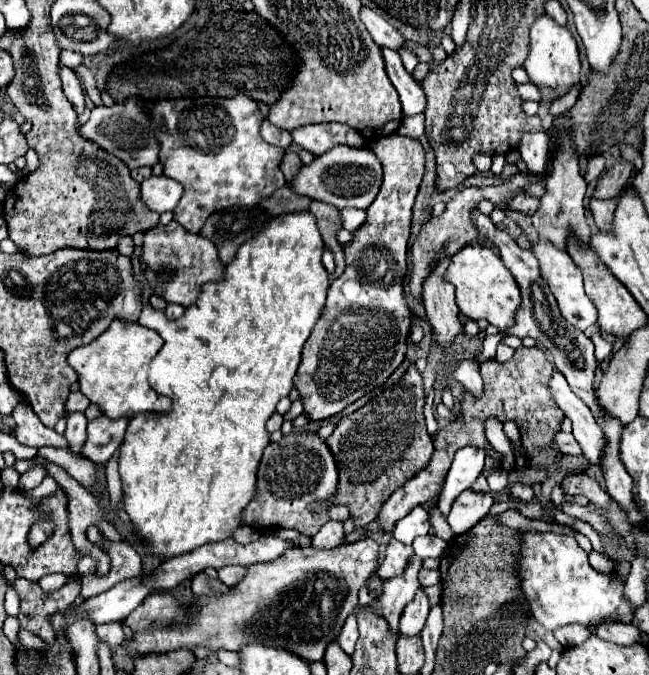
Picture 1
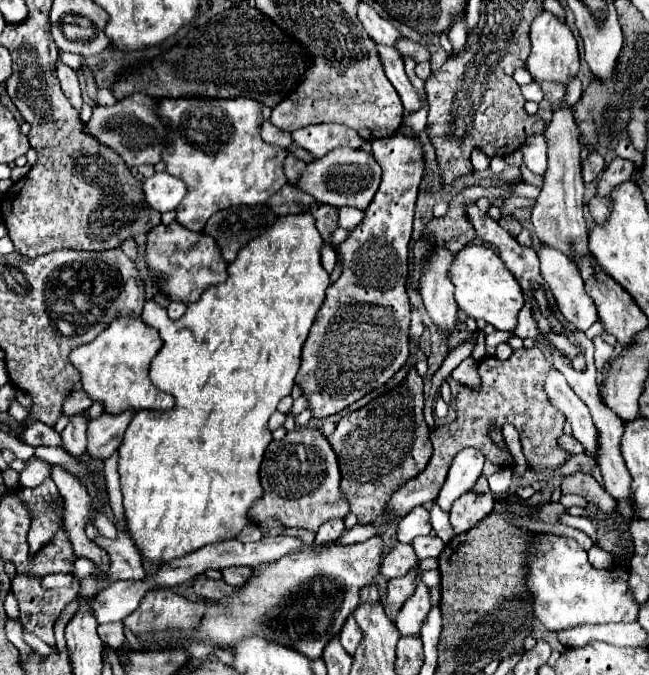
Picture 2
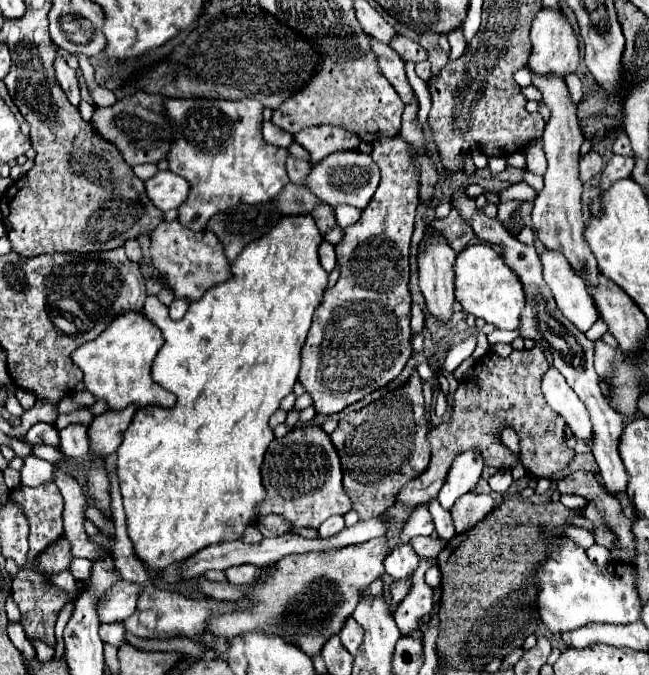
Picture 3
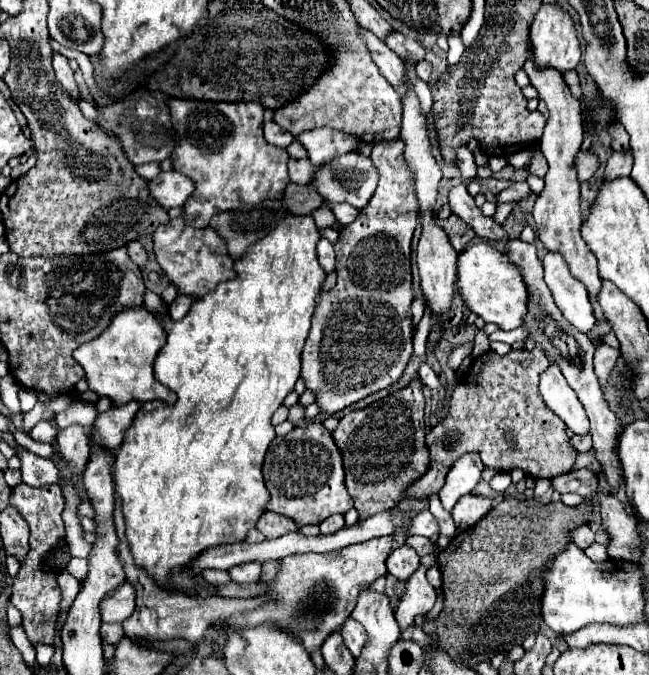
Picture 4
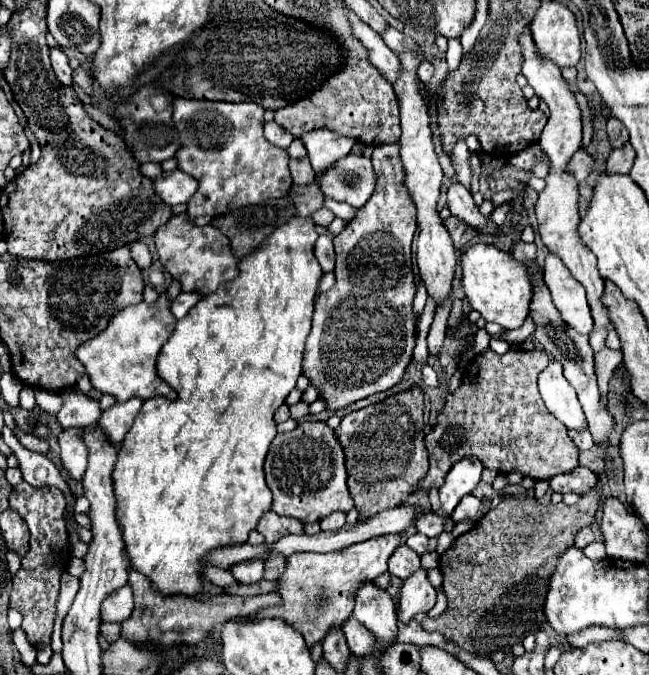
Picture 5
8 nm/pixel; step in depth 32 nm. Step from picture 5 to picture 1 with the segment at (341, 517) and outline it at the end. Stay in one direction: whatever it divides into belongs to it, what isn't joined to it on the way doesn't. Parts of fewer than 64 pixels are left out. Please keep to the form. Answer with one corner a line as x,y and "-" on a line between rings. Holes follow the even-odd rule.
330,522
330,524
322,526
322,528
318,530
318,534
312,536
312,548
318,548
318,550
332,550
332,548
340,546
342,540
344,540
342,524

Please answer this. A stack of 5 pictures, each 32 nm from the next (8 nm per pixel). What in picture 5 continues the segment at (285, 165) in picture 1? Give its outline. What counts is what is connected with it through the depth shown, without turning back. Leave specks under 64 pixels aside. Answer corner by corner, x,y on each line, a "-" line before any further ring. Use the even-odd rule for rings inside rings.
308,158
290,160
290,174
292,174
294,184
310,184
316,180
316,172
312,170

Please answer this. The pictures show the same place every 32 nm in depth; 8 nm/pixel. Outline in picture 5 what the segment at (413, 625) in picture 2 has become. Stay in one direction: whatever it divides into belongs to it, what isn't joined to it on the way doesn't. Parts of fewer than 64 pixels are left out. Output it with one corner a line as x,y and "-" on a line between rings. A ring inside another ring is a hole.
418,568
400,590
400,606
398,606
398,622
408,624
418,614
430,612
436,604
436,590
426,580
426,570

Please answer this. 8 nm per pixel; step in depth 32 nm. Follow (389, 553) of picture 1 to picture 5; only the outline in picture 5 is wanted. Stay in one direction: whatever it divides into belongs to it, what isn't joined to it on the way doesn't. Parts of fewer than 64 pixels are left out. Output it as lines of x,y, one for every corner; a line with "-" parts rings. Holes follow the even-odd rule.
406,544
398,546
398,550
394,550
388,560
388,572
400,580
406,580
418,568
420,568
420,556

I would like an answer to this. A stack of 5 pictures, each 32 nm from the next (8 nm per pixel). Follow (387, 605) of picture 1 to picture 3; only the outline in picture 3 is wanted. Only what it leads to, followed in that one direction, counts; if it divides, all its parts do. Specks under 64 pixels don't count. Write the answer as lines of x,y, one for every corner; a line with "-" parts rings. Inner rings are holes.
408,576
408,578
394,580
394,582
392,582
392,586
390,586
390,614
396,612
396,608
400,606
400,602
402,602
402,600
406,598
406,594
410,592
410,586
412,586
410,580
412,580
412,578

